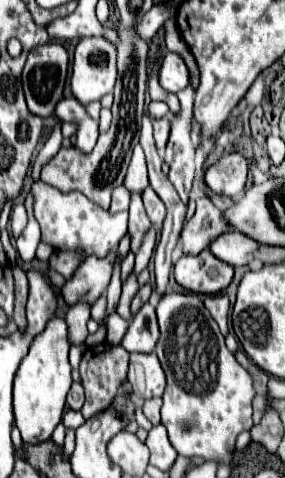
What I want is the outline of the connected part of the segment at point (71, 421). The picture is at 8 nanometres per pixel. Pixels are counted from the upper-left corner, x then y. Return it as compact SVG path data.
M68 410L64 414L64 426L66 428L78 428L84 424L84 416L78 410Z

